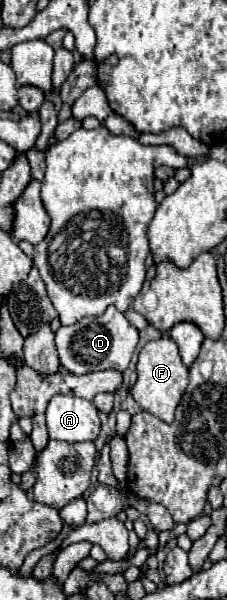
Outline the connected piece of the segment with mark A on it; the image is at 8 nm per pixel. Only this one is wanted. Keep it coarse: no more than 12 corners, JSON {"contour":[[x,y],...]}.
{"contour":[[81,397],[47,405],[49,437],[95,441],[99,411]]}

